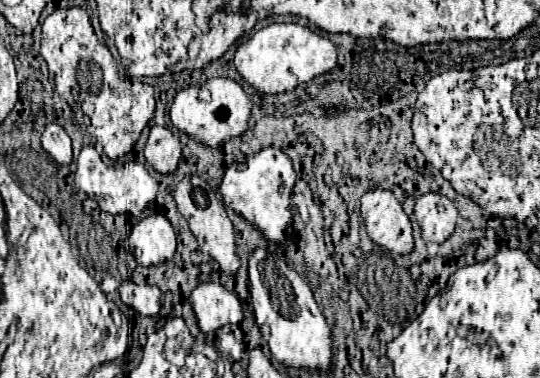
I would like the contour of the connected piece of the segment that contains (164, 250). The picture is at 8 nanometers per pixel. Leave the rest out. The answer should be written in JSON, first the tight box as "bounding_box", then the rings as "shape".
{"bounding_box":[124,216,176,266],"shape":[[[146,216],[132,226],[124,246],[142,266],[162,264],[176,252],[176,232],[166,216]]]}

